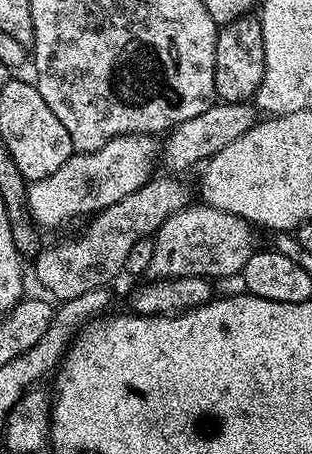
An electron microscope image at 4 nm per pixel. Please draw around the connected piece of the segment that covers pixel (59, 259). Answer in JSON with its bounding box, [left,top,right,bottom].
[35,177,190,300]

